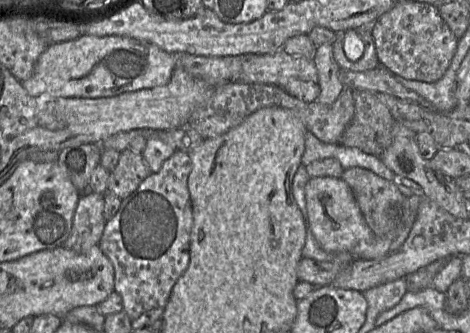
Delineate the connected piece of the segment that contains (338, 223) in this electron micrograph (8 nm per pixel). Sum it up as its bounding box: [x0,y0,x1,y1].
[305,178,376,259]

